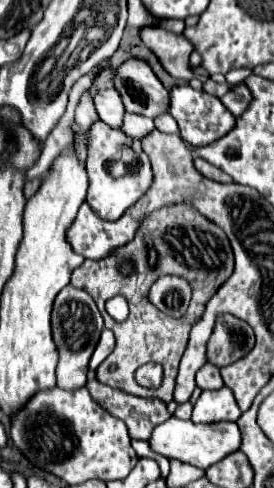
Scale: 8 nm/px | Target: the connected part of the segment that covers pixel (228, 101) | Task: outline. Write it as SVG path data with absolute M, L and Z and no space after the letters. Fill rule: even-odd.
M228 82L222 84L229 84L229 90L227 90L227 92L223 92L221 96L219 96L217 92L215 92L215 94L213 94L213 92L207 93L218 98L221 98L225 94L225 96L221 98L221 102L227 106L227 110L229 110L229 112L231 112L235 118L237 118L237 116L241 116L241 114L247 110L247 106L251 104L251 100L253 100L251 90L249 90L245 84L239 84L239 86L235 86L235 88L233 88L234 85ZM232 88L233 90L231 90ZM230 90L231 92L228 92Z

